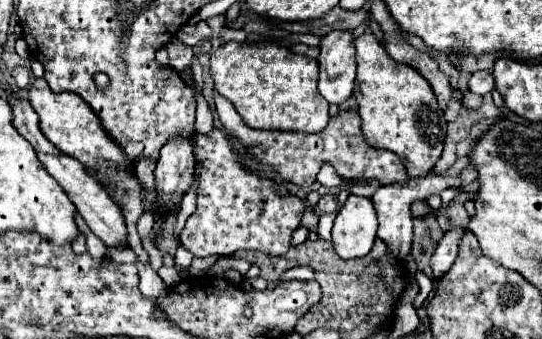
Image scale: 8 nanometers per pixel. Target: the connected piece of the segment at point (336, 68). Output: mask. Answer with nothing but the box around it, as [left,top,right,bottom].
[319,31,355,105]

